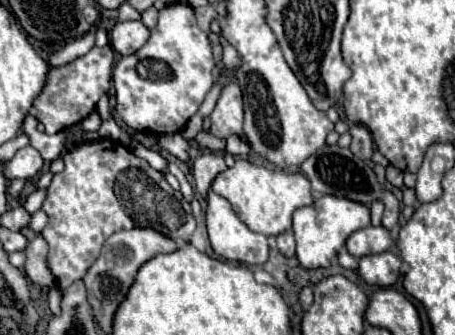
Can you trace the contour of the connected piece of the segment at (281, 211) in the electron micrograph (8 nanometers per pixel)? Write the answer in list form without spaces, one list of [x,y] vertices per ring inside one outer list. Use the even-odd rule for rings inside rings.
[[[237,159],[233,167],[219,173],[213,179],[211,189],[231,203],[237,217],[251,231],[263,233],[267,237],[269,235],[279,235],[279,233],[291,229],[293,211],[313,203],[311,185],[309,185],[307,177],[303,177],[301,173],[289,173],[289,171],[275,169],[275,167],[255,165],[247,159]]]

